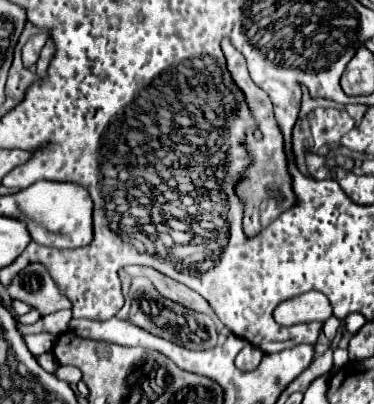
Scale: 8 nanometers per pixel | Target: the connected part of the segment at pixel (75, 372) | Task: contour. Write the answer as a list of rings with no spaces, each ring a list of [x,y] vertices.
[[[58,366],[54,374],[56,374],[56,378],[60,378],[60,380],[64,380],[68,384],[76,384],[82,378],[82,374],[80,374],[80,370],[76,366]]]

